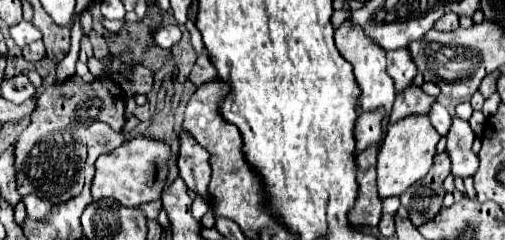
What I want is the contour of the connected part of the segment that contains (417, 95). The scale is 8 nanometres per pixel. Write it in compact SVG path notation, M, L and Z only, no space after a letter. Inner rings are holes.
M408 86L400 94L396 94L396 102L392 106L390 122L394 124L406 116L426 114L426 110L430 110L430 102L434 102L432 96L426 96L418 86Z

